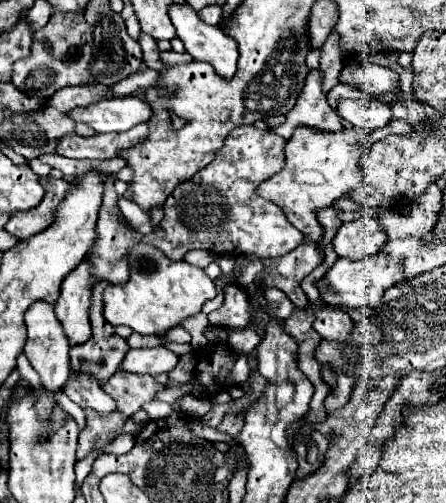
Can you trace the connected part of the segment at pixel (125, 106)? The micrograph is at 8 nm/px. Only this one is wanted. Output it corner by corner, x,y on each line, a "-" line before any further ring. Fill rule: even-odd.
141,98
131,100
99,100
85,108
69,112
75,122
89,124
95,132
125,132
135,124
147,122
153,116
149,102

